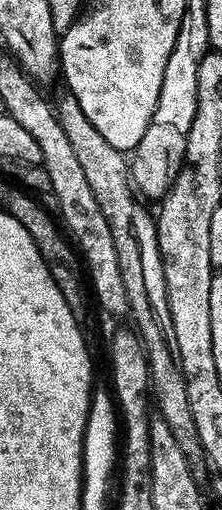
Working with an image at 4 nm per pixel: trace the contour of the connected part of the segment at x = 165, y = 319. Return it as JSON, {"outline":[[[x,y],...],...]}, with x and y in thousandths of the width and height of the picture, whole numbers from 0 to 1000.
{"outline":[[[311,178],[284,180],[284,190],[252,198],[252,220],[270,249],[288,249],[288,265],[306,265],[306,280],[342,302],[342,312],[360,312],[360,327],[414,367],[414,382],[432,382],[432,398],[450,398],[468,429],[486,429],[505,476],[523,476],[532,494],[541,539],[559,547],[559,571],[586,596],[581,620],[604,622],[622,635],[613,651],[676,712],[685,778],[703,788],[707,808],[757,829],[779,859],[806,869],[842,900],[860,908],[887,908],[892,902],[905,906],[919,890],[901,853],[883,853],[865,806],[847,798],[847,759],[820,739],[811,696],[793,680],[793,647],[775,641],[775,610],[757,606],[757,563],[739,555],[739,516],[721,508],[698,427],[680,412],[671,418],[653,410],[662,404],[613,384],[554,294],[505,288],[505,280],[486,280],[486,273],[468,273],[468,265],[450,265],[450,257],[432,257],[414,241],[396,241],[396,225],[378,225],[360,202],[342,202]]]}

